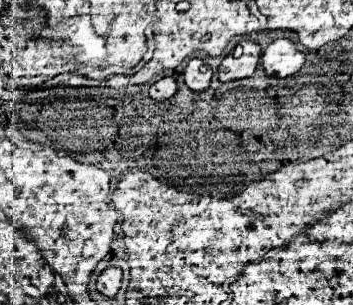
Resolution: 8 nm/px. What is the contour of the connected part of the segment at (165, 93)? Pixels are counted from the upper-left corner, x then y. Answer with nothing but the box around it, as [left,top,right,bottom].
[149,75,177,101]

